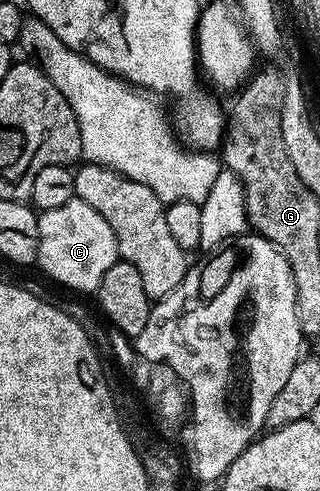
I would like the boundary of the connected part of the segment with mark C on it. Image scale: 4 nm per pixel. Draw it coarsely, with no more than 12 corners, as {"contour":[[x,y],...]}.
{"contour":[[75,198],[39,213],[39,267],[95,293],[120,259],[110,222]]}

